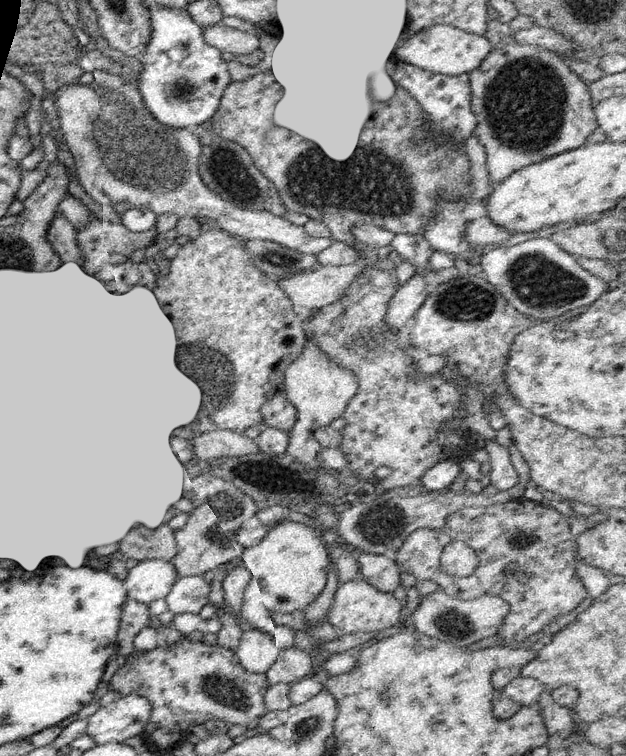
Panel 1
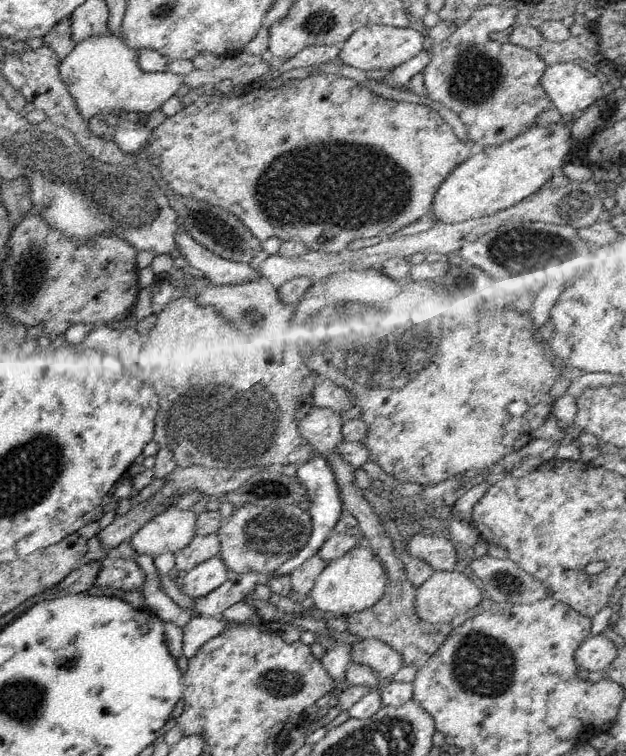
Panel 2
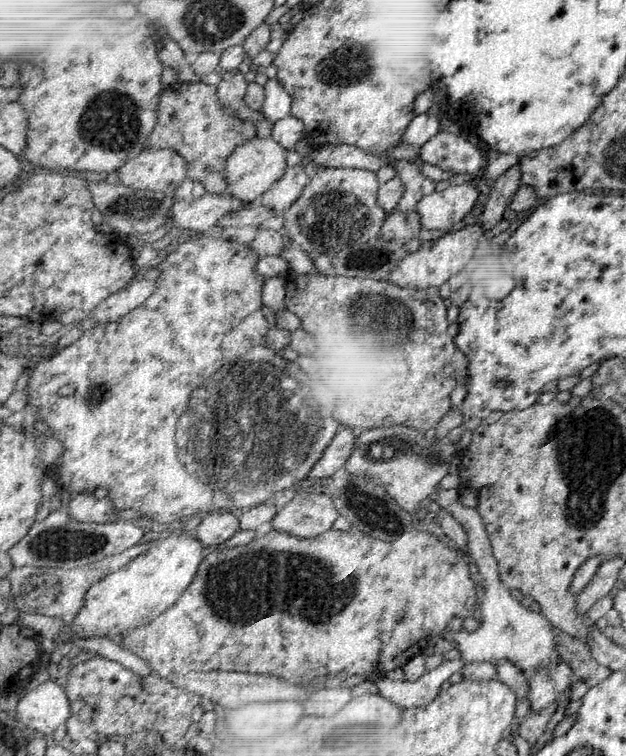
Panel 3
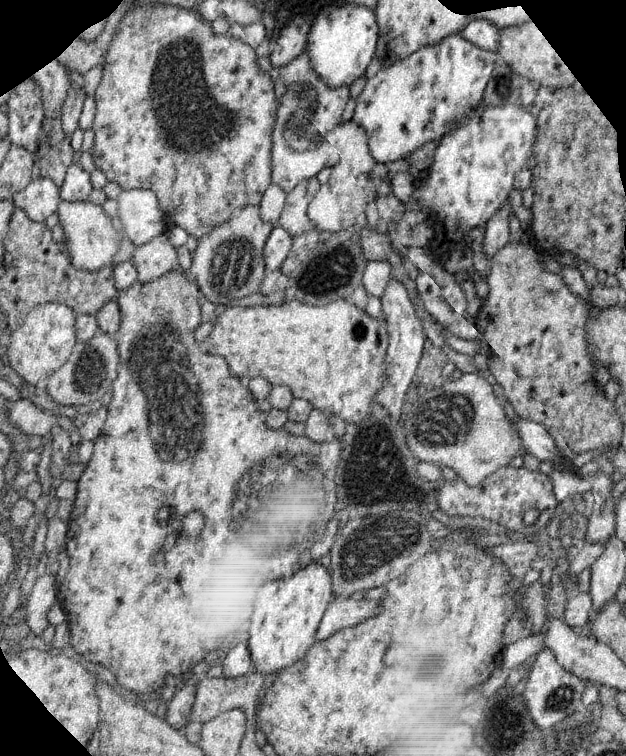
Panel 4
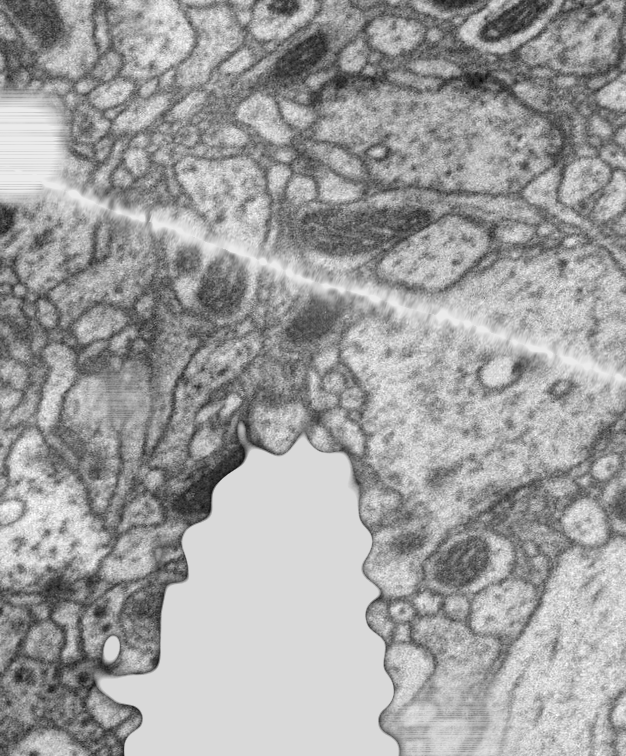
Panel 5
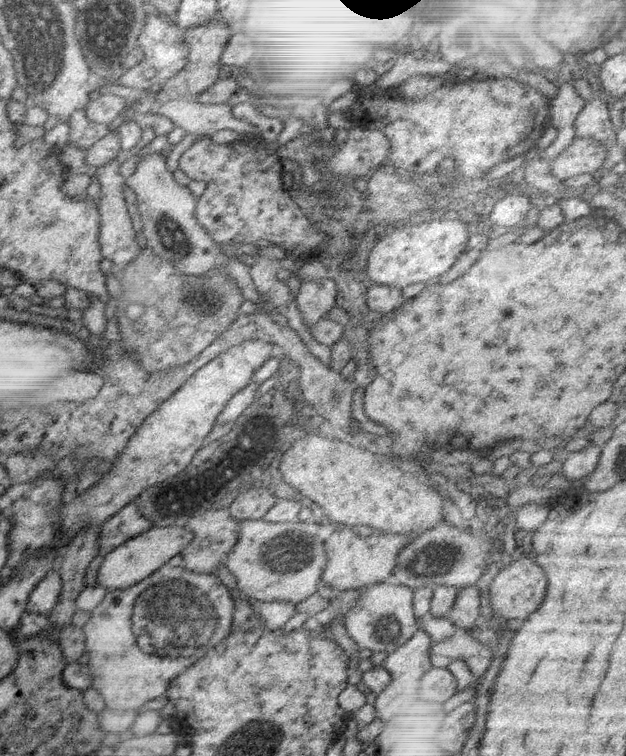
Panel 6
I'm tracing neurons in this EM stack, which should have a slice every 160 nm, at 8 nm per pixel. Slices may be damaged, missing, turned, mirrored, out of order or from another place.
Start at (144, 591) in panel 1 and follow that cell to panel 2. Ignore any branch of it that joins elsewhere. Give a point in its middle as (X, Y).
(201, 580)

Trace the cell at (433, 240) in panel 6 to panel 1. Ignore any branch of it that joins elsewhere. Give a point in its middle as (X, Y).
(590, 179)

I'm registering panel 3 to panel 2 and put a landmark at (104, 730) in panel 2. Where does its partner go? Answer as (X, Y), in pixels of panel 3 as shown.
(495, 8)

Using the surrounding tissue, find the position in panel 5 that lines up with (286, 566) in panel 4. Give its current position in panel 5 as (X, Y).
(421, 278)

